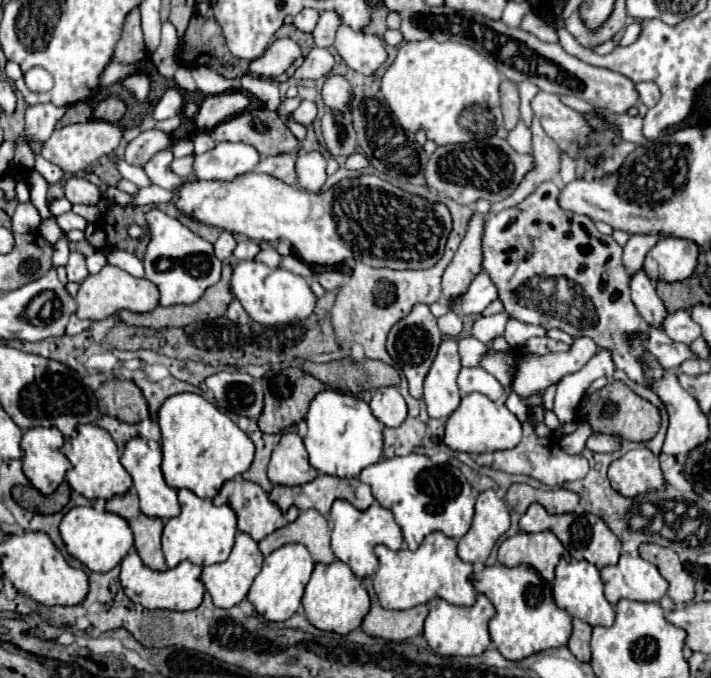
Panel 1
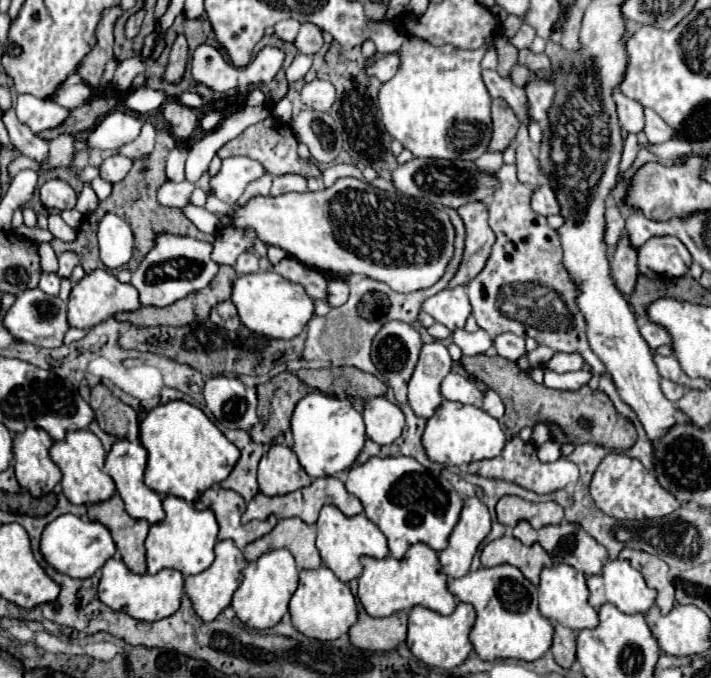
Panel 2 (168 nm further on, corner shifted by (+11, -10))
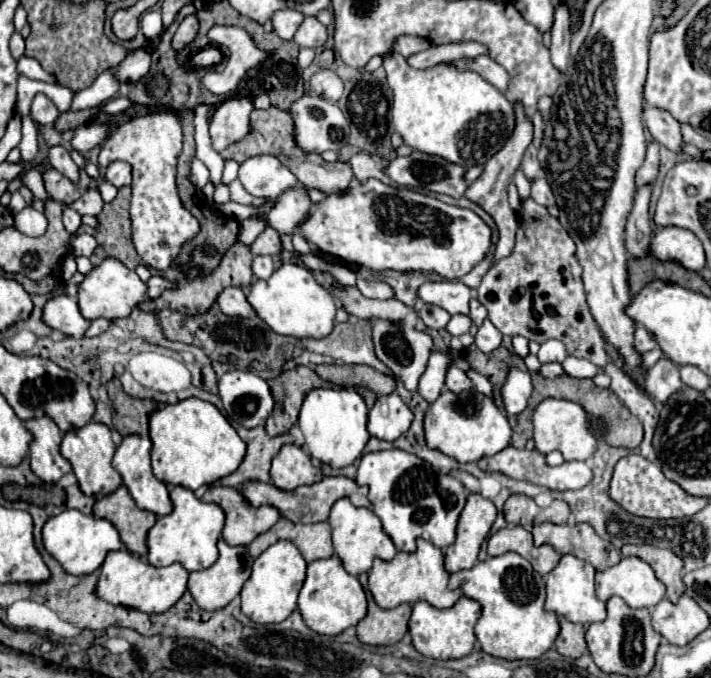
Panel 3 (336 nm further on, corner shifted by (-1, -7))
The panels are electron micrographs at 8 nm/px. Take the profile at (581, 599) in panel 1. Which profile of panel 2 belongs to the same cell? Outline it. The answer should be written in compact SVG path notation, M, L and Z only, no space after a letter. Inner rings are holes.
M556 564L542 570L538 584L538 604L540 604L540 614L544 618L548 618L550 622L558 622L566 628L582 630L598 626L598 612L588 604L586 578L568 564Z

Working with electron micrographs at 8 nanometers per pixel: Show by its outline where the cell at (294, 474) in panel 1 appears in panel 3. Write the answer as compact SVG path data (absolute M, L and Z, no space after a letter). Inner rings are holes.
M282 445L280 453L272 459L272 483L282 491L294 491L302 485L312 485L322 479L320 467L298 445Z

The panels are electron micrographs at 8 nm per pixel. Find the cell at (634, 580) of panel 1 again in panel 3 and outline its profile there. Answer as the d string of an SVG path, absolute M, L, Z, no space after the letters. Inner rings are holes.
M622 557L618 565L596 573L596 597L600 601L608 601L612 595L622 597L626 605L632 609L642 609L642 607L650 609L656 607L666 597L666 587L662 581L656 579L654 569L646 561L642 561L640 557Z

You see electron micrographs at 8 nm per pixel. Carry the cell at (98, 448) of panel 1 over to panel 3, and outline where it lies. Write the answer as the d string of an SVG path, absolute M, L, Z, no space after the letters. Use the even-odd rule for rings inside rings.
M90 421L82 429L68 431L62 439L62 445L60 445L60 453L72 463L80 491L84 495L102 495L104 497L108 493L114 493L122 485L120 473L112 467L114 451L116 451L116 445L112 441L110 429L102 423L96 423L96 421Z

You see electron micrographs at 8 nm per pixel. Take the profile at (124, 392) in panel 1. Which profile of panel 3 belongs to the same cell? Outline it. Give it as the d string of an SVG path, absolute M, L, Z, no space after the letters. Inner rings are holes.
M114 377L108 381L108 397L114 409L114 427L120 435L146 435L148 415L154 411L152 401L134 399L122 391L120 381Z

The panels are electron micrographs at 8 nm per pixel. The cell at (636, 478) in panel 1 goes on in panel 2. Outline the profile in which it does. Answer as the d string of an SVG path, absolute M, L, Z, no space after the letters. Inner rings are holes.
M612 452L600 462L600 466L592 478L592 484L590 484L590 494L594 498L594 504L604 514L608 514L616 520L662 518L680 508L680 502L658 484L656 476L652 472L648 472L640 460L620 454L620 452Z

